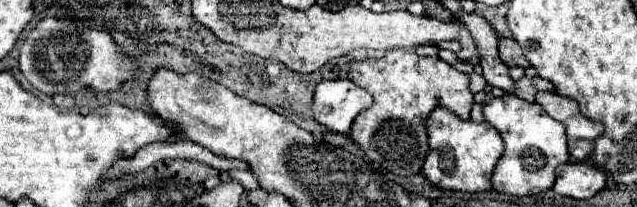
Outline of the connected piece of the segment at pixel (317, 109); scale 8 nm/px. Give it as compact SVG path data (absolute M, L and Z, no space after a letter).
M324 79L314 87L312 117L334 133L348 133L356 115L370 105L370 93L350 79Z

